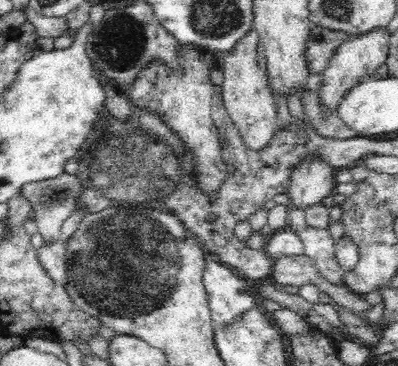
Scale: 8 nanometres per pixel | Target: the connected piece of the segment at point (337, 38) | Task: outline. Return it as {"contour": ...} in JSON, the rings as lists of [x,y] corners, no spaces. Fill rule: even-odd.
{"contour":[[[312,25],[305,47],[305,62],[309,73],[321,73],[327,69],[329,59],[335,55],[336,49],[348,38],[347,32],[335,31],[320,25]]]}

